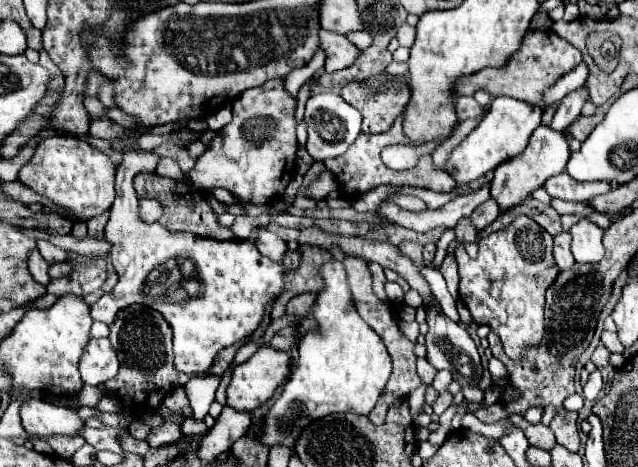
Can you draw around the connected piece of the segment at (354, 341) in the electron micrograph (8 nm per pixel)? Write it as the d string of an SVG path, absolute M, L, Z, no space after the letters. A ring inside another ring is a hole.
M332 259L320 265L318 273L324 287L316 293L316 301L312 305L316 327L300 339L296 369L284 385L280 399L264 417L264 427L260 431L260 437L270 443L270 447L276 443L294 447L302 427L306 427L312 419L320 419L330 413L352 411L368 415L392 373L392 361L384 341L356 309L344 263Z

